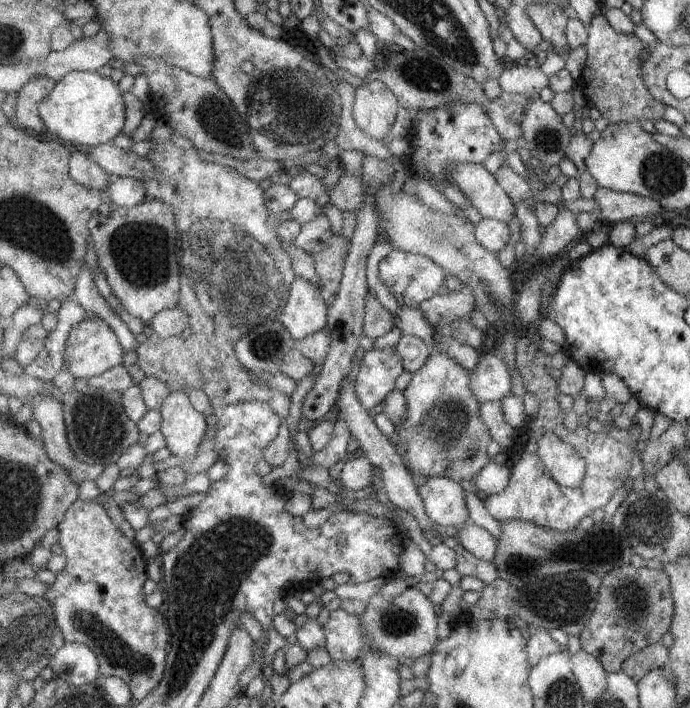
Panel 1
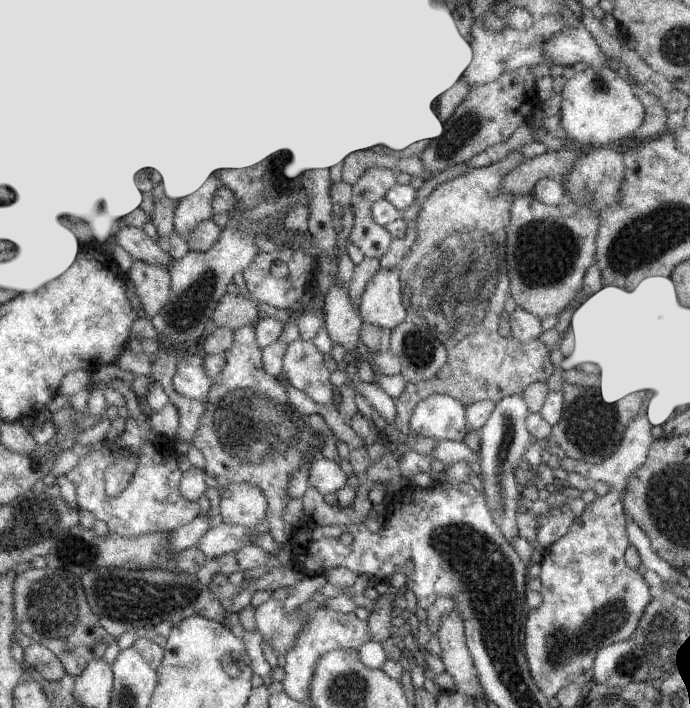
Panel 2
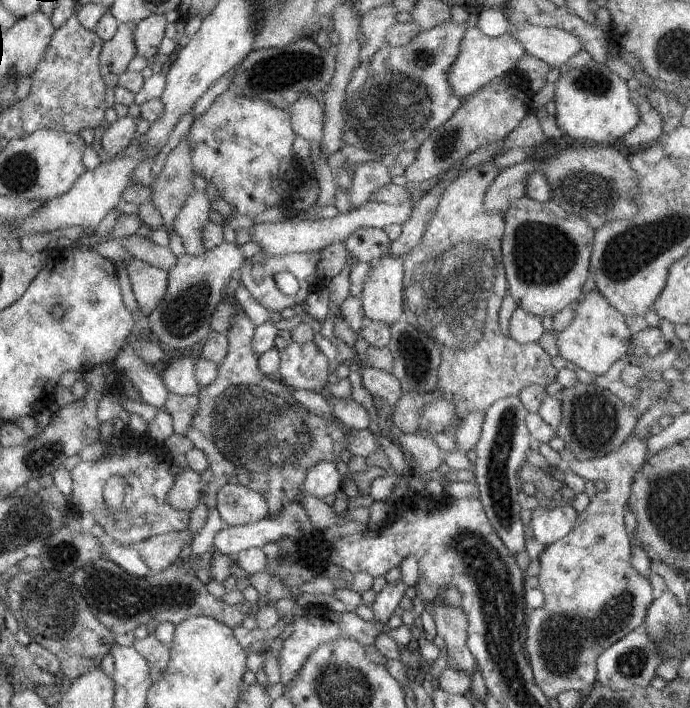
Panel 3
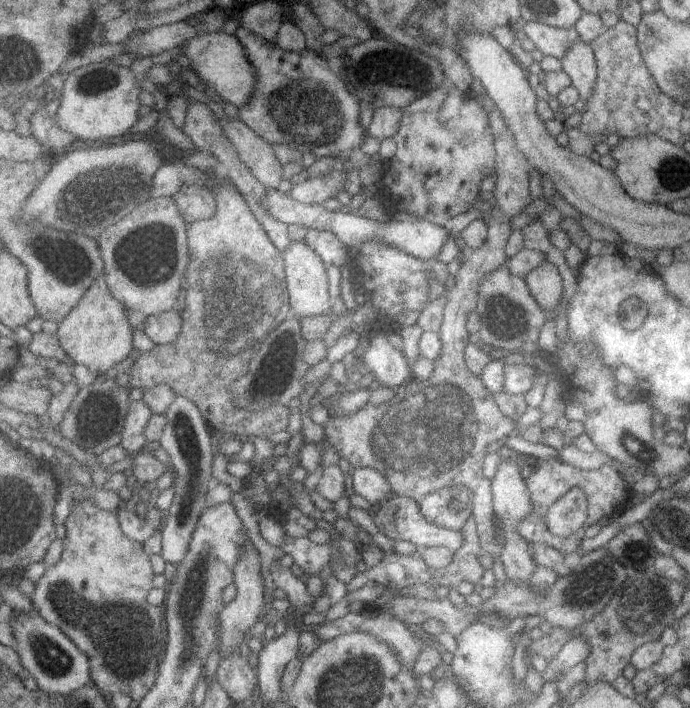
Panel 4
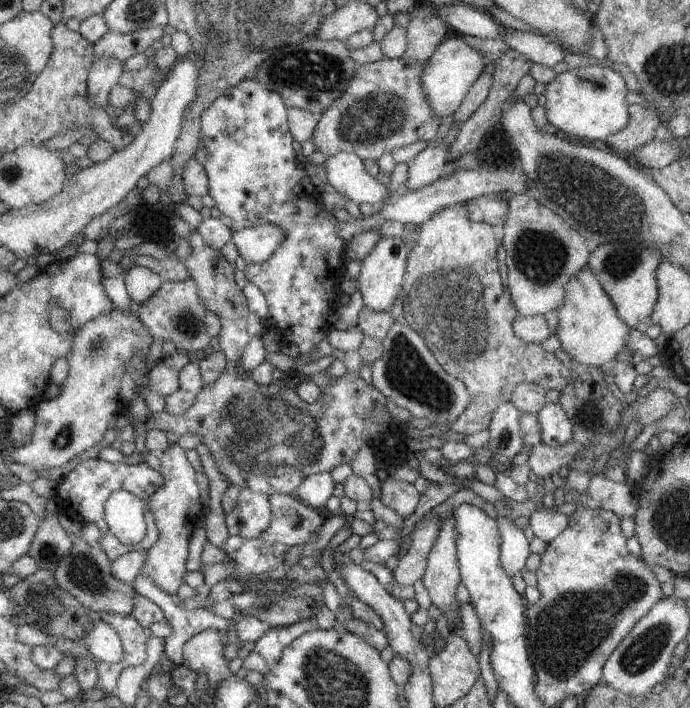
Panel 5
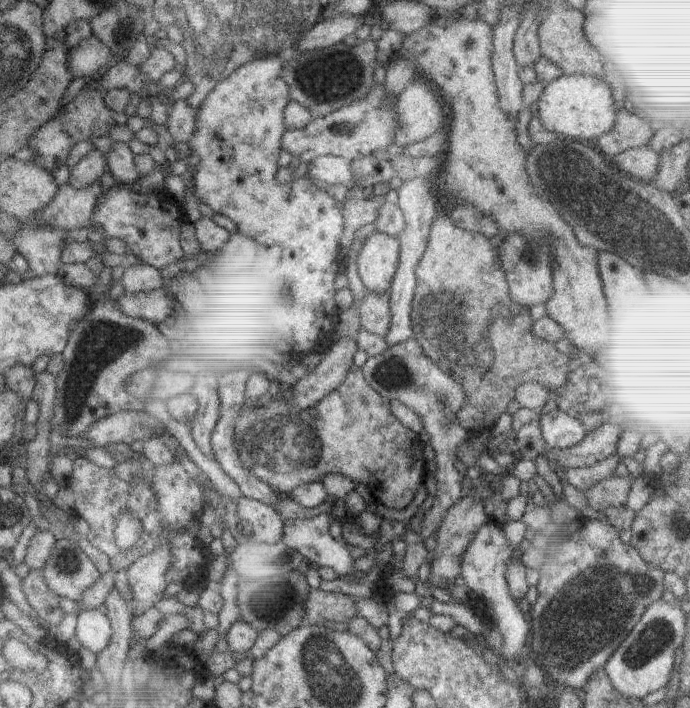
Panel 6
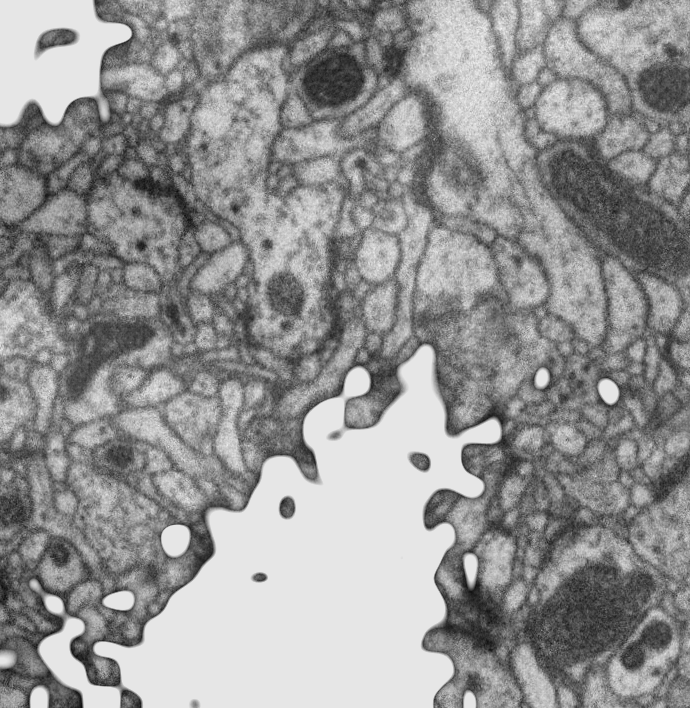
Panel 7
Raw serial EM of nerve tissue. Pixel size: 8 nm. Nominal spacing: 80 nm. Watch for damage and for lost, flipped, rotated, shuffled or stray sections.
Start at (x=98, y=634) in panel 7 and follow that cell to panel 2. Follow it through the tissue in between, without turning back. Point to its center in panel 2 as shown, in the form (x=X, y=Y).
(x=134, y=680)

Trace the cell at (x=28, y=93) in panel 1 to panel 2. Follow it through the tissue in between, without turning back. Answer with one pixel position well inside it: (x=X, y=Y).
(x=655, y=115)

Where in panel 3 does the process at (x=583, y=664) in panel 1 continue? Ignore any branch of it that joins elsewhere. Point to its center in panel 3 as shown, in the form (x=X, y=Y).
(x=91, y=697)

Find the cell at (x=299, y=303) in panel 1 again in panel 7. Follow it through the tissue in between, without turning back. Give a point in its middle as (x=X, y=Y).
(x=377, y=258)

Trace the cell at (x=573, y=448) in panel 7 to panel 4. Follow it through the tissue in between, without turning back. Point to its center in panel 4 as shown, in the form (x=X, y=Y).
(x=132, y=439)

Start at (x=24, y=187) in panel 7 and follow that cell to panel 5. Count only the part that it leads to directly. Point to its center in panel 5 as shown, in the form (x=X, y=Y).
(x=32, y=175)

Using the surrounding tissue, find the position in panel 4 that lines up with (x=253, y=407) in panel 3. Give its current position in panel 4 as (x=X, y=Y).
(x=436, y=407)

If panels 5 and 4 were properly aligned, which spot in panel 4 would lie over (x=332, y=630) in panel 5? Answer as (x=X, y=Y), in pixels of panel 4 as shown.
(x=357, y=630)

